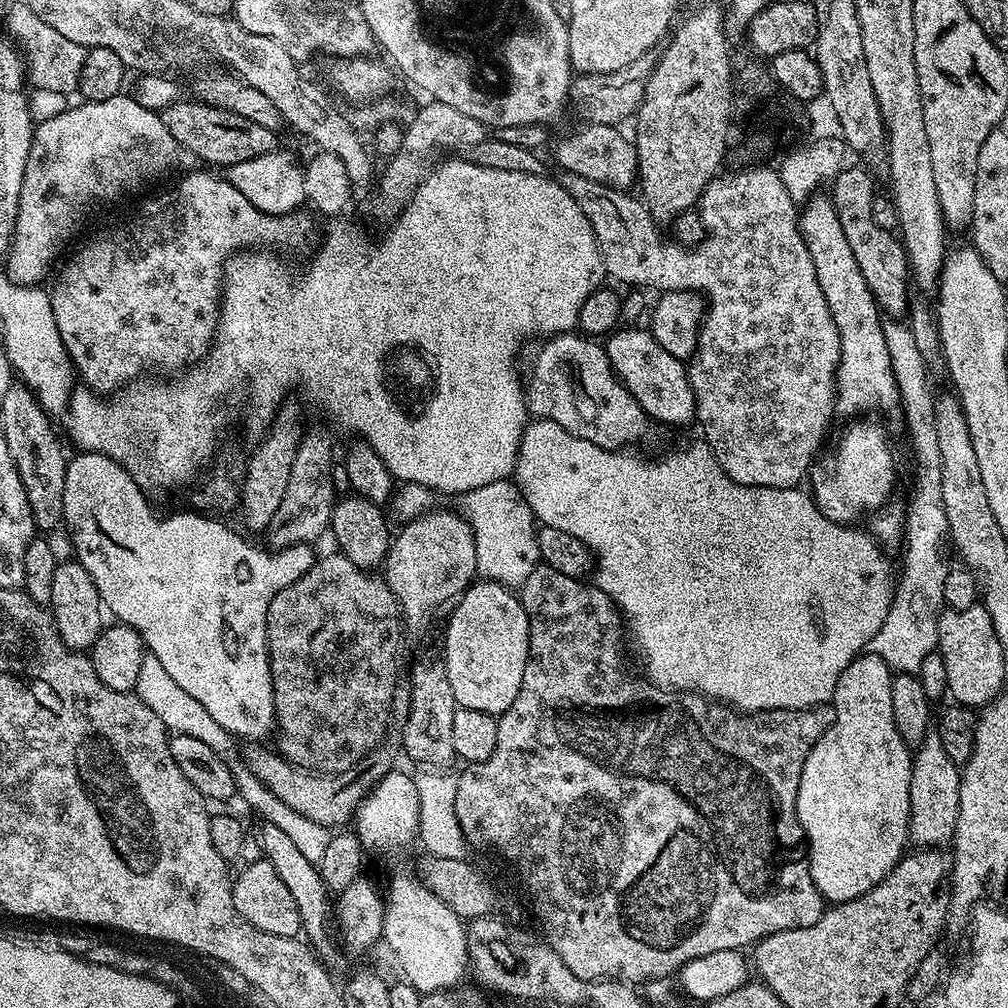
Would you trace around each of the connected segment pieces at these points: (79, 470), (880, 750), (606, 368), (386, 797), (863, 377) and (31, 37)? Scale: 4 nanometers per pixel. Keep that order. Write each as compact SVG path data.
M81 451L76 455L80 456L71 457L66 470L66 490L62 494L64 524L69 534L72 535L73 546L76 547L75 559L88 571L90 578L94 578L94 586L98 586L101 605L109 613L112 611L119 623L127 624L140 635L145 649L154 658L158 658L158 662L162 662L166 674L170 674L170 678L174 678L174 682L178 682L178 686L182 686L182 690L186 690L190 698L202 702L210 718L214 718L214 722L218 722L218 726L222 726L222 730L226 730L229 736L233 738L241 736L242 739L248 740L244 742L267 741L264 739L271 732L273 735L276 728L276 707L272 689L272 671L268 665L266 614L270 610L270 602L274 594L278 594L283 588L290 586L298 578L302 578L302 574L306 574L306 570L310 570L310 566L316 563L318 556L317 553L312 553L313 545L311 543L291 545L280 551L265 550L263 547L262 549L255 548L250 541L243 540L243 538L248 538L241 535L239 531L236 533L234 529L227 528L222 521L211 520L208 516L199 516L196 512L180 512L177 516L168 516L165 520L159 520L152 513L152 508L148 505L147 498L144 497L147 496L145 489L138 487L132 475L118 461L111 460L107 454L102 452Z
M861 654L842 670L830 701L834 722L810 750L798 782L796 817L804 831L808 870L825 901L844 904L866 894L886 878L901 856L910 837L910 778L912 761L909 747L894 726L893 671L882 658Z
M557 334L539 341L536 353L532 356L532 369L526 372L524 399L528 411L533 417L553 420L562 430L574 434L583 440L594 442L594 446L602 446L613 450L625 446L636 446L648 432L650 421L648 415L638 406L638 402L628 393L626 386L613 372L608 361L607 351L596 345L595 339L584 334Z
M393 770L376 784L376 788L360 804L354 817L354 831L365 849L380 852L383 848L408 848L416 836L416 827L421 827L422 809L418 802L415 779L404 772Z
M813 195L799 209L798 223L810 258L814 262L818 286L822 288L826 306L840 335L840 365L836 367L836 412L839 415L852 416L848 418L856 418L861 414L872 414L875 408L895 409L900 402L900 391L890 366L890 352L886 350L882 313L876 306L876 299L872 296L870 286L866 286L866 278L862 278L862 270L858 270L858 262L854 258L854 250L850 250L850 242L846 242L842 234L836 208L832 205L831 199L820 195Z
M22 2L13 3L9 7L6 19L8 19L7 35L18 45L26 61L26 76L31 85L35 89L58 90L65 94L75 93L80 87L86 49L78 46L78 42L70 42L70 38L62 38L62 34L58 34L54 26L42 22L42 18L38 18L38 14L34 14L34 10L30 10L30 6Z

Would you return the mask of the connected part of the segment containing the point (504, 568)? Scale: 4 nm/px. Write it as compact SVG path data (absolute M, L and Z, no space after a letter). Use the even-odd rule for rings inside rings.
M511 479L495 480L459 493L456 506L475 535L476 571L504 587L518 588L537 567L539 546L536 519L521 490Z

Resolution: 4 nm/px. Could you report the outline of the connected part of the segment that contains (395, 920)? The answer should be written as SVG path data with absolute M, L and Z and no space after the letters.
M396 872L392 876L392 885L386 888L387 896L384 906L383 943L388 943L394 959L400 963L399 975L412 984L420 993L443 992L449 986L456 986L469 971L468 933L465 921L442 898L438 898L420 882L419 876L408 872Z

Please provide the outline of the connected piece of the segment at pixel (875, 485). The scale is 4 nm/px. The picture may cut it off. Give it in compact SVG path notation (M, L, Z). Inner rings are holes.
M860 418L849 424L852 425L841 434L832 456L821 459L810 472L810 495L820 513L836 524L846 525L856 522L852 520L863 512L868 514L885 507L896 484L896 456L883 426L875 424L872 418Z

